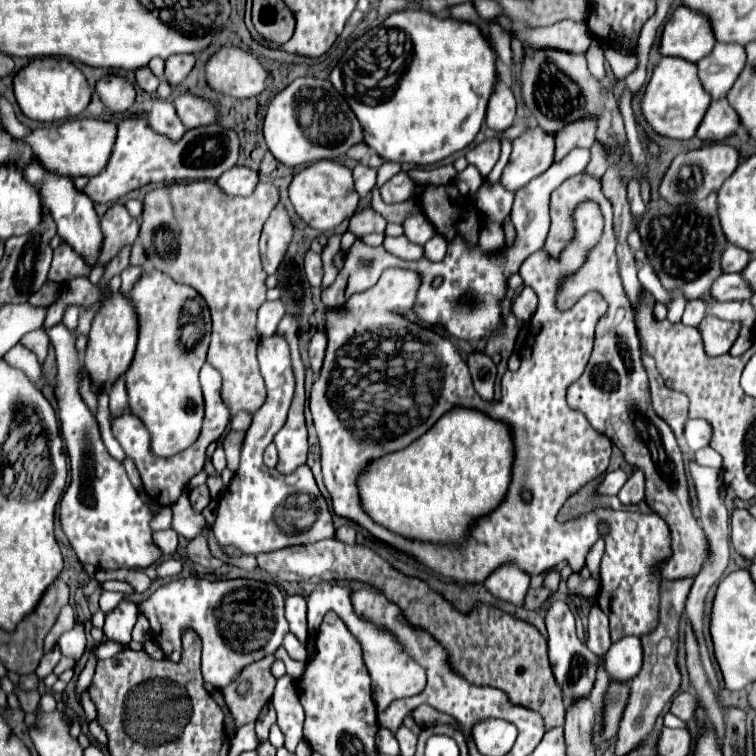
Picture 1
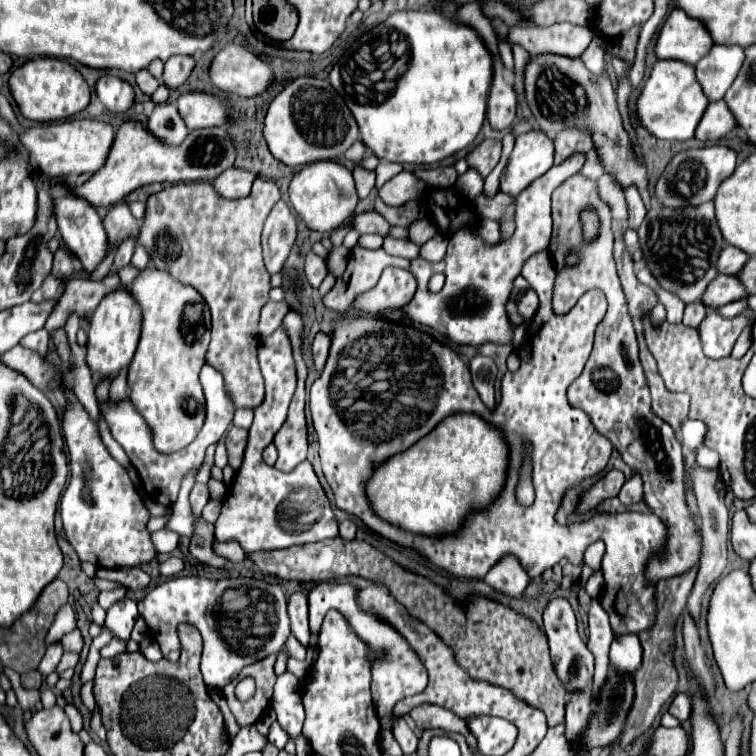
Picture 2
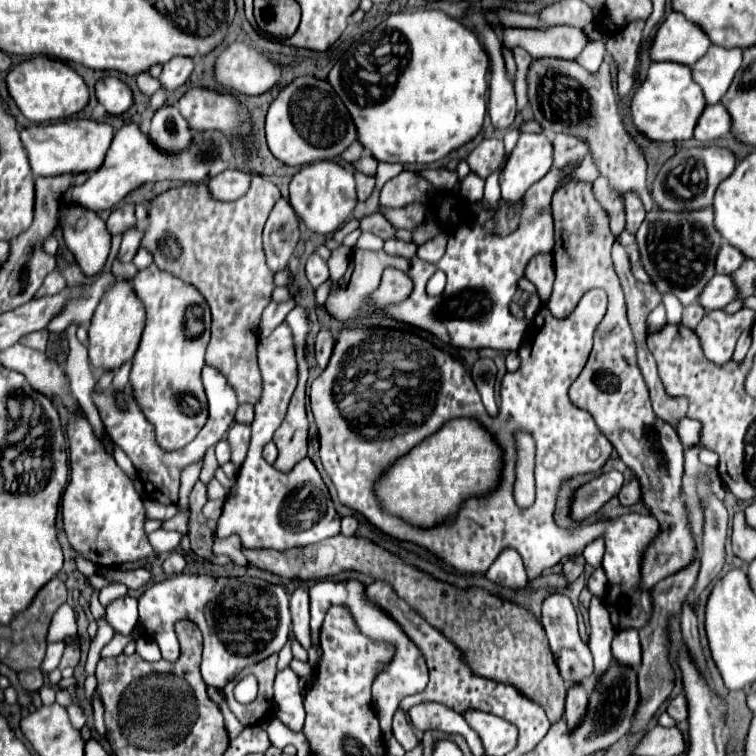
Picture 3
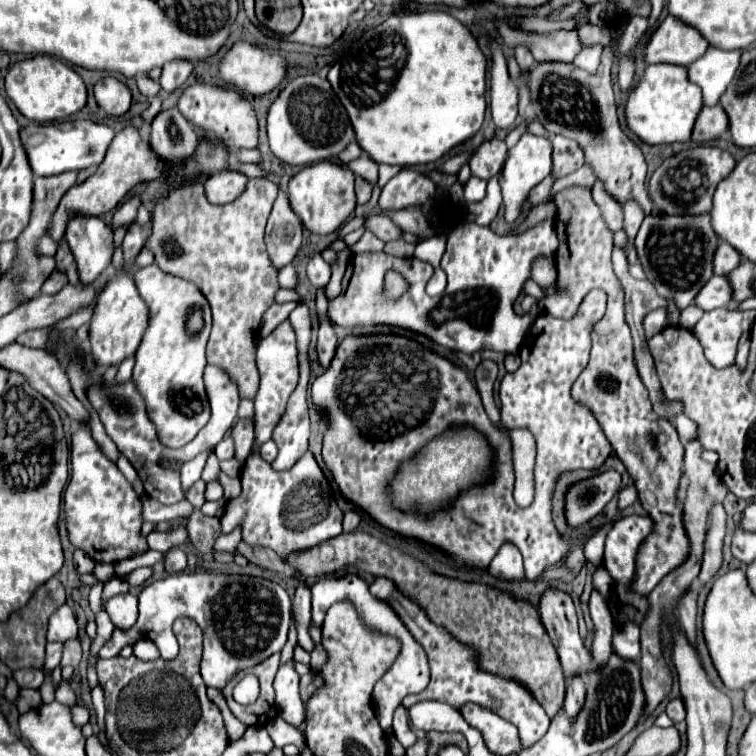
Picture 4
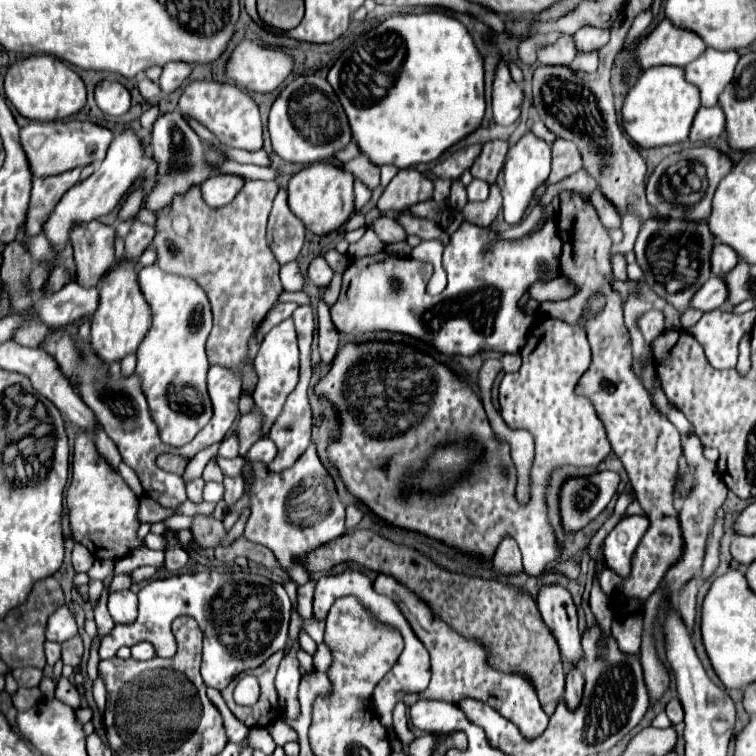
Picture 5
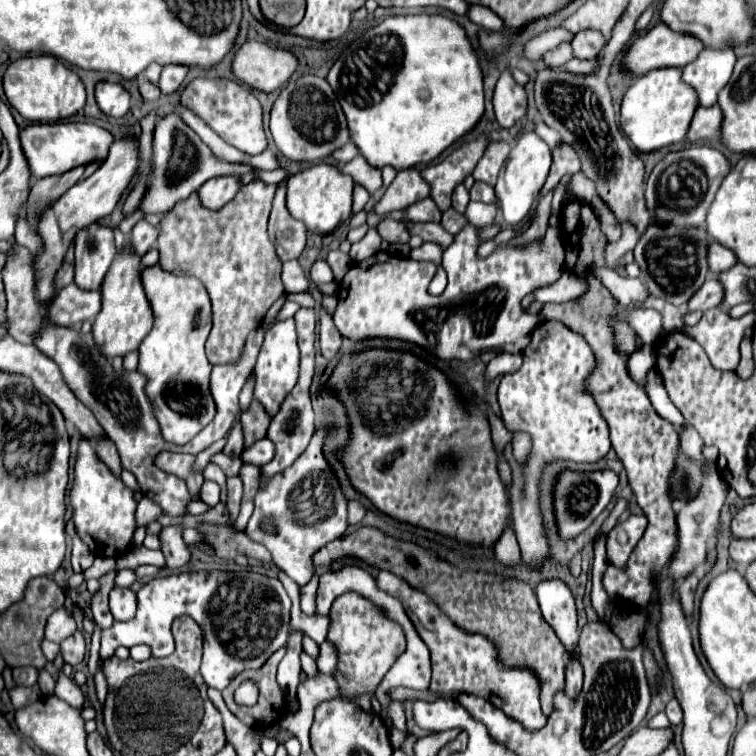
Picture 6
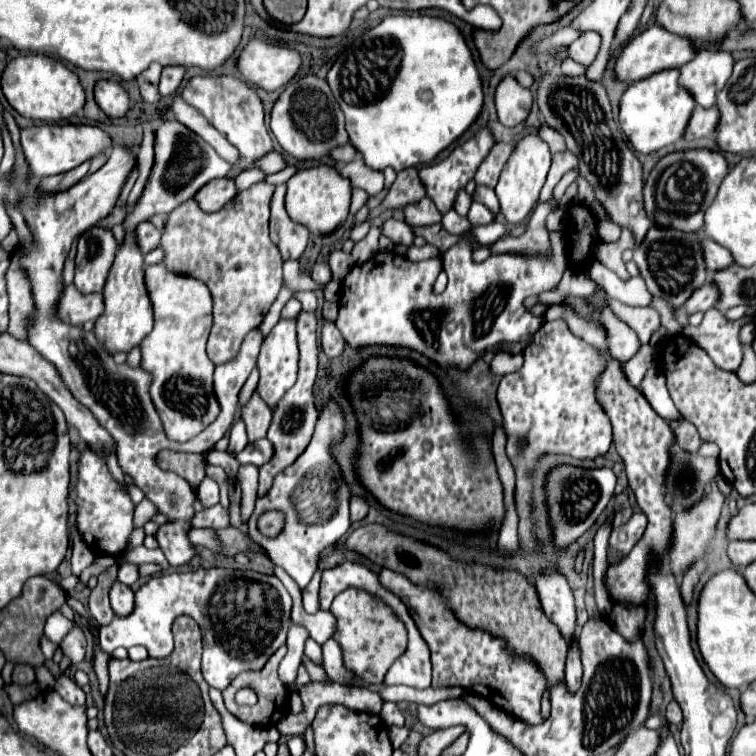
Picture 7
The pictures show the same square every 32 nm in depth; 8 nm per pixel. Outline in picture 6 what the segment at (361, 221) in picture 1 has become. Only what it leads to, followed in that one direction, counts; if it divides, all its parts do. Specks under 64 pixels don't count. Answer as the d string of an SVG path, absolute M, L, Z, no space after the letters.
M384 218L380 224L378 224L378 232L384 240L388 242L402 242L402 244L408 244L410 240L410 232L406 228L404 222L398 222L398 220L392 220L392 218Z

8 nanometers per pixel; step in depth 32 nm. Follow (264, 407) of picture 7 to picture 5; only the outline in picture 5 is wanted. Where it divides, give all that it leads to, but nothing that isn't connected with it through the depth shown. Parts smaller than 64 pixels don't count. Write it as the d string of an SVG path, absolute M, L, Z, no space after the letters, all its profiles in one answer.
M256 406L252 408L250 414L244 414L240 416L238 420L238 438L240 438L240 456L244 456L244 452L248 452L248 448L260 440L262 436L262 418L260 418L260 412L256 410Z

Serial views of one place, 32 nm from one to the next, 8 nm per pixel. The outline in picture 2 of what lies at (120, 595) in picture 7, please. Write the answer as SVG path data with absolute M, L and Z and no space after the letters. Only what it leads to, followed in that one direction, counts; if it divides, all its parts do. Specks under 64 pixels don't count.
M124 598L118 600L116 604L112 604L106 612L106 626L112 630L114 636L130 640L130 632L136 624L138 618L138 610L136 610L136 600Z

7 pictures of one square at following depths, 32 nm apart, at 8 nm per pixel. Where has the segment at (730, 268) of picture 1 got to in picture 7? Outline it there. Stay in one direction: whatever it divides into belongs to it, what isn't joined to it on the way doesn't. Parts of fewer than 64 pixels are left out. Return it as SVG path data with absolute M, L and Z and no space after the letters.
M708 238L702 242L702 254L704 254L704 262L706 262L708 272L716 272L720 268L726 268L732 262L732 254Z

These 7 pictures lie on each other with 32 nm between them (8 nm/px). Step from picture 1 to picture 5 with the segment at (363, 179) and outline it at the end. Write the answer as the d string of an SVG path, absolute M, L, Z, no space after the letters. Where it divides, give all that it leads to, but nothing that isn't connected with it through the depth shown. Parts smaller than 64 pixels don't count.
M354 182L354 208L356 212L370 200L370 190L362 182Z

